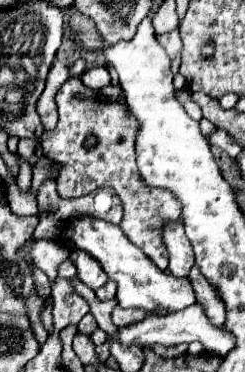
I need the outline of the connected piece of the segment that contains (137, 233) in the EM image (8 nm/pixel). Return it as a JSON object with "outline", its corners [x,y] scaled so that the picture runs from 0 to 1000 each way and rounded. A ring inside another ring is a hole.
{"outline":[[[278,210],[220,258],[237,293],[237,333],[220,349],[180,355],[163,387],[180,414],[229,435],[253,435],[261,452],[229,484],[237,522],[253,532],[310,532],[376,522],[392,505],[441,500],[498,538],[502,586],[486,608],[539,656],[555,656],[604,694],[637,694],[661,726],[678,726],[686,677],[653,640],[653,608],[669,591],[735,586],[735,543],[653,505],[612,505],[571,484],[547,419],[547,371],[563,355],[563,328],[522,290],[482,274],[424,280],[400,269],[400,242],[367,242],[335,226],[327,210]],[[384,360],[400,387],[384,398],[343,398],[343,371]]]}

